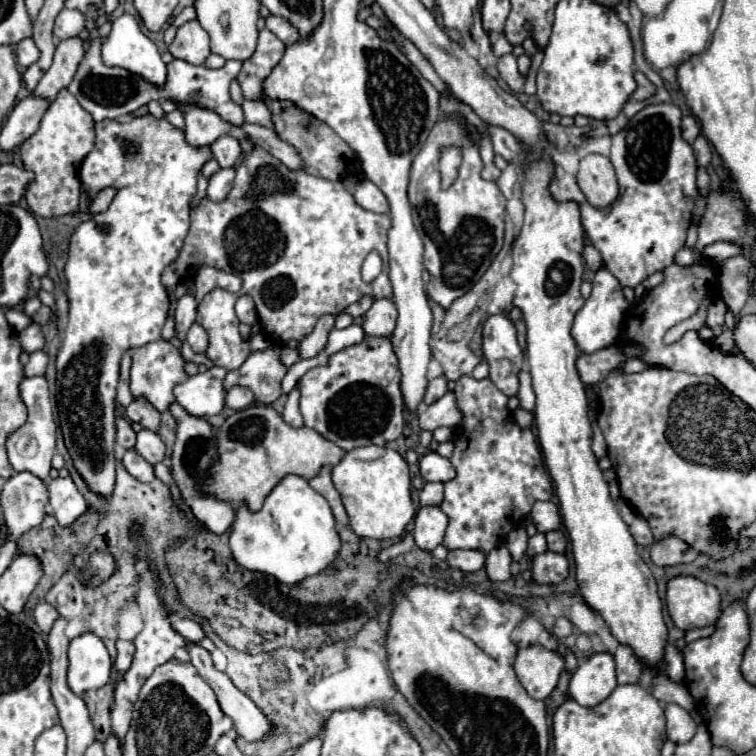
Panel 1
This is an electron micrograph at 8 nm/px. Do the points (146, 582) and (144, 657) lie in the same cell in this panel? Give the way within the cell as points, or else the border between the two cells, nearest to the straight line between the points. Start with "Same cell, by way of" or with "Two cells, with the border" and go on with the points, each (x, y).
Same cell, by way of (147, 632), (139, 642)

